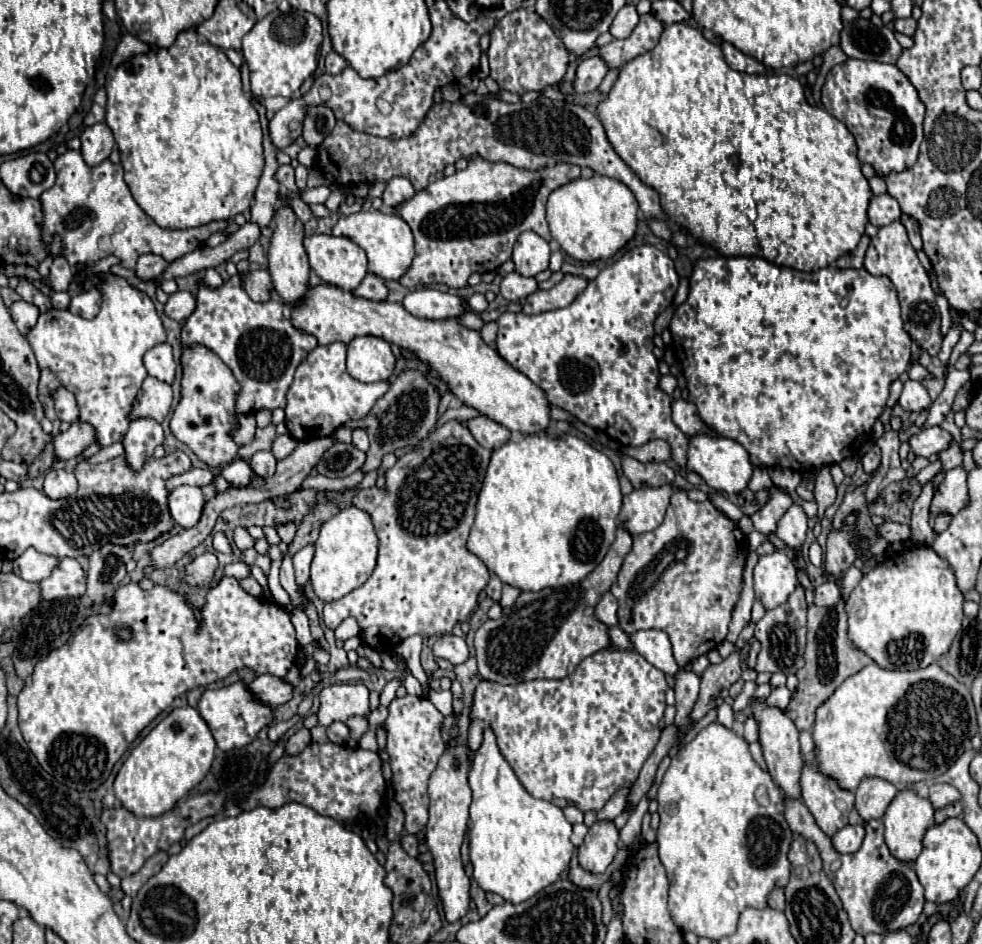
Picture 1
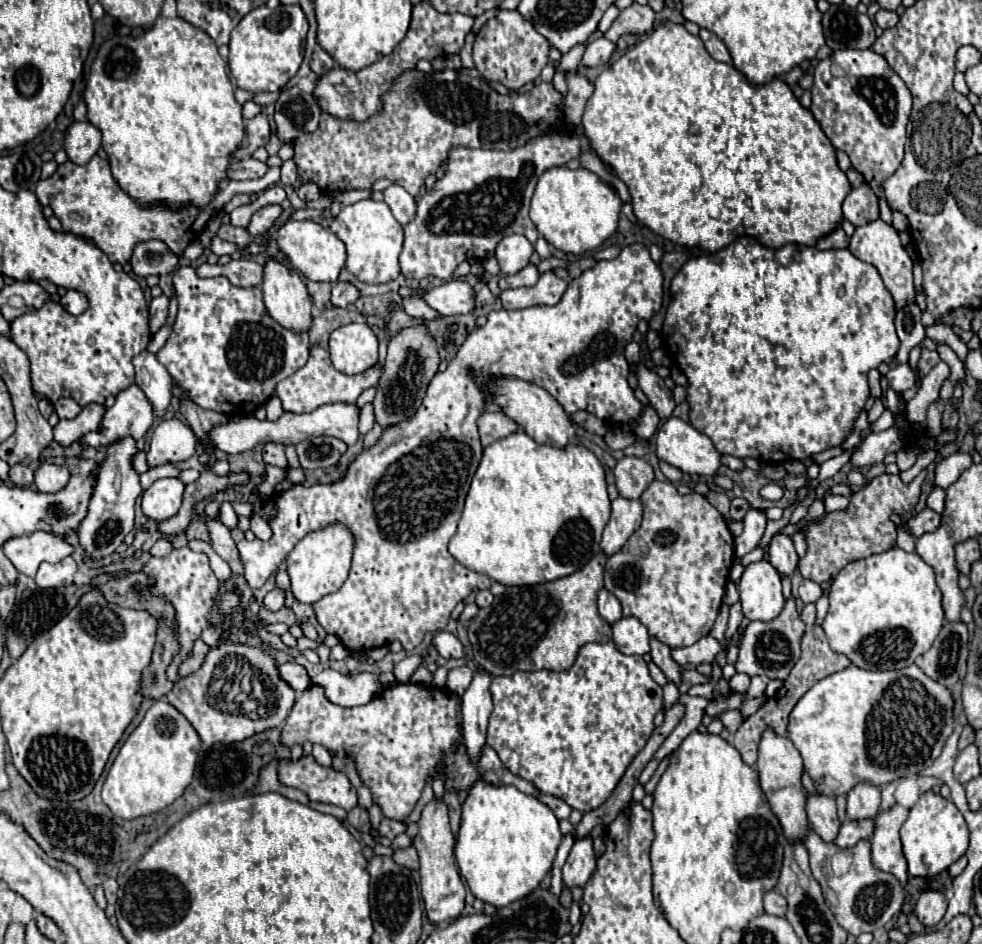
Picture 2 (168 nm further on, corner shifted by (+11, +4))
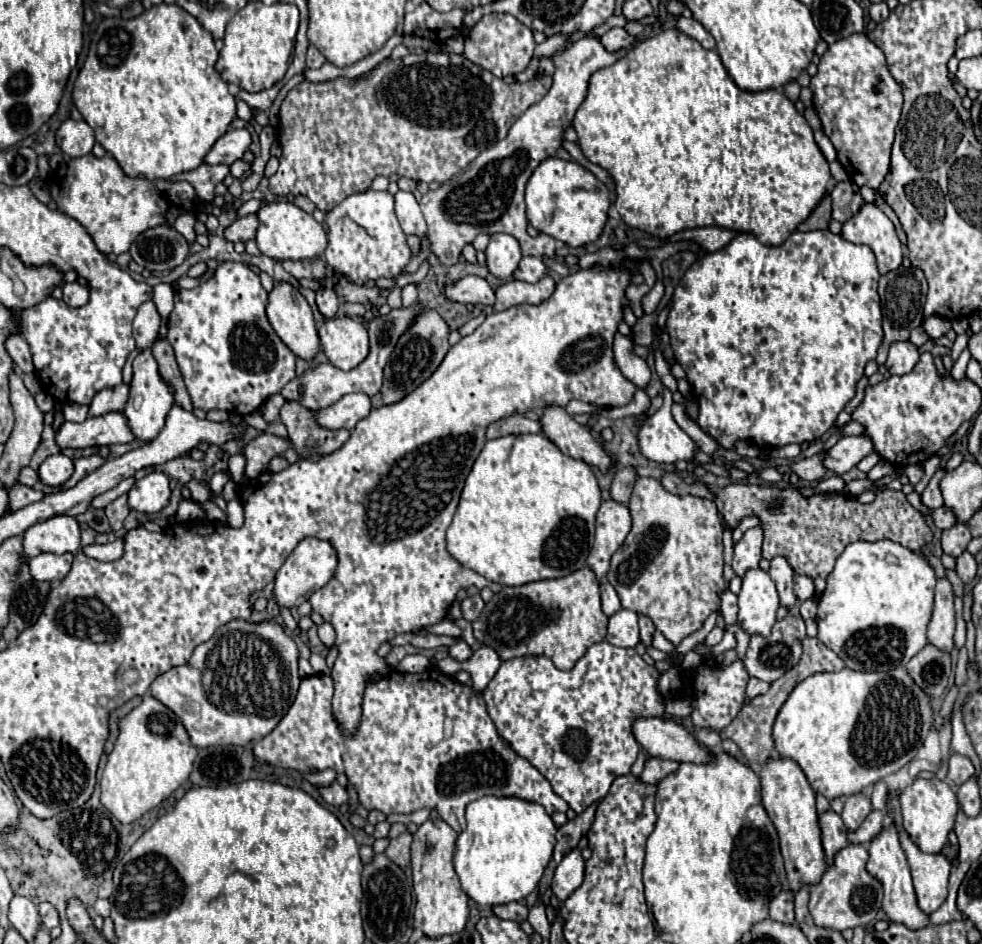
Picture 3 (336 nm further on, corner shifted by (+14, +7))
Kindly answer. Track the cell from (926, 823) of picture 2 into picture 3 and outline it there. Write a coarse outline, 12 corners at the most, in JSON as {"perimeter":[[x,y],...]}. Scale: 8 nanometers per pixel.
{"perimeter":[[945,781],[901,793],[903,829],[925,853],[949,843],[957,797]]}

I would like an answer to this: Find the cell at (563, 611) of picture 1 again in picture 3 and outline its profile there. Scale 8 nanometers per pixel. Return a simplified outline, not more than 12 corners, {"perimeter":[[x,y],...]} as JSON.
{"perimeter":[[589,567],[503,587],[473,621],[501,661],[567,671],[607,635]]}

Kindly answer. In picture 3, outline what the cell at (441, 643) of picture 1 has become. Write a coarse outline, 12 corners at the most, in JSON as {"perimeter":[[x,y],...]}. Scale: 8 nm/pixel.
{"perimeter":[[463,639],[449,647],[449,657],[467,661],[471,649]]}

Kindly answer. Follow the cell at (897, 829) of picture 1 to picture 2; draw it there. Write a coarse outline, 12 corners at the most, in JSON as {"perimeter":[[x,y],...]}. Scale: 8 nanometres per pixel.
{"perimeter":[[908,810],[880,812],[870,838],[872,864],[908,882],[898,832]]}

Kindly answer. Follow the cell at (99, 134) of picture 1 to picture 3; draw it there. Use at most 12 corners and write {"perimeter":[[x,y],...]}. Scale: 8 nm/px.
{"perimeter":[[67,119],[57,145],[67,157],[89,155],[95,131],[85,121]]}

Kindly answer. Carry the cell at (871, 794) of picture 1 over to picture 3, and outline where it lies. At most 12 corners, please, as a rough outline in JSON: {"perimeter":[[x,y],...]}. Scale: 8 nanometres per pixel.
{"perimeter":[[849,795],[841,819],[849,831],[871,813],[871,799]]}

